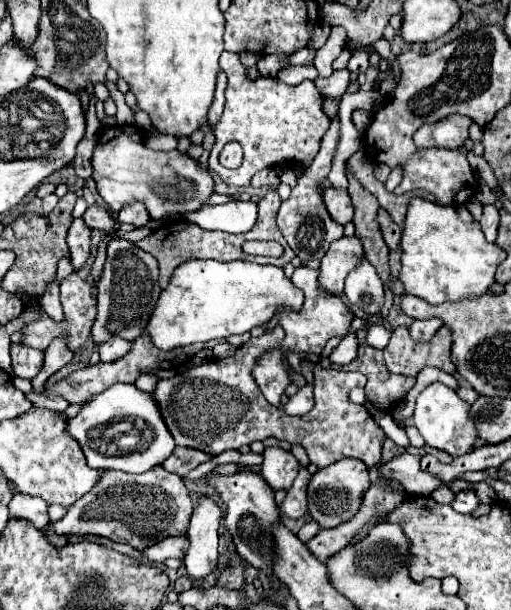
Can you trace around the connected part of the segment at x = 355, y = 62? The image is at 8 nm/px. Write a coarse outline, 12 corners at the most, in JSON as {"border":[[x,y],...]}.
{"border":[[354,51],[347,69],[365,73],[369,67],[369,55]]}

